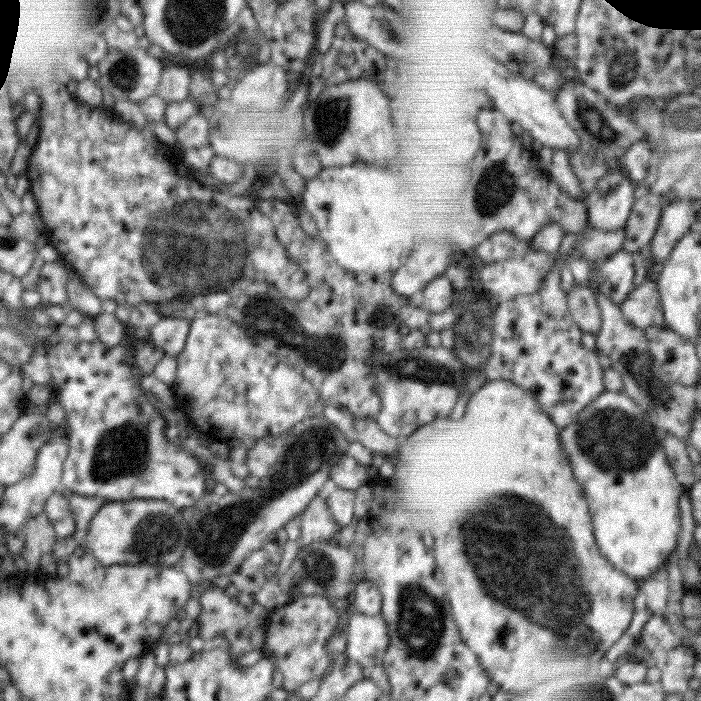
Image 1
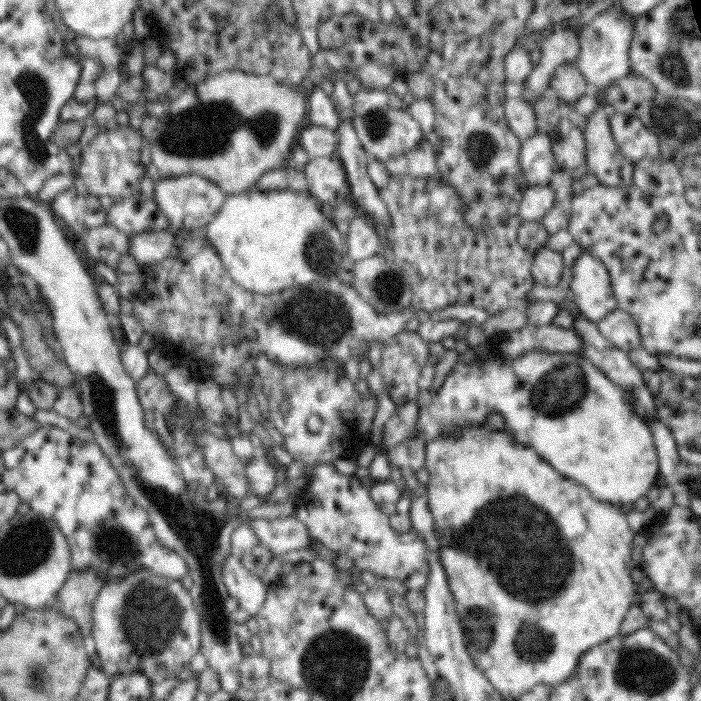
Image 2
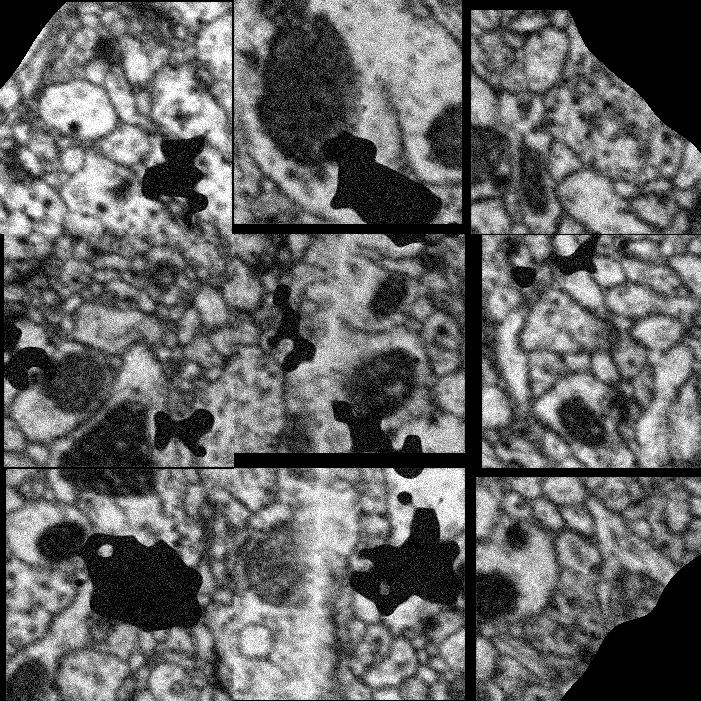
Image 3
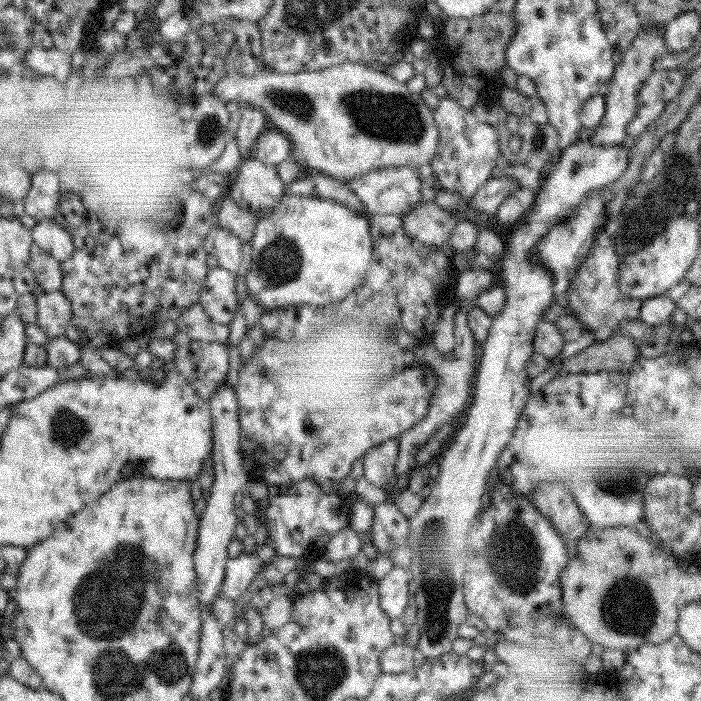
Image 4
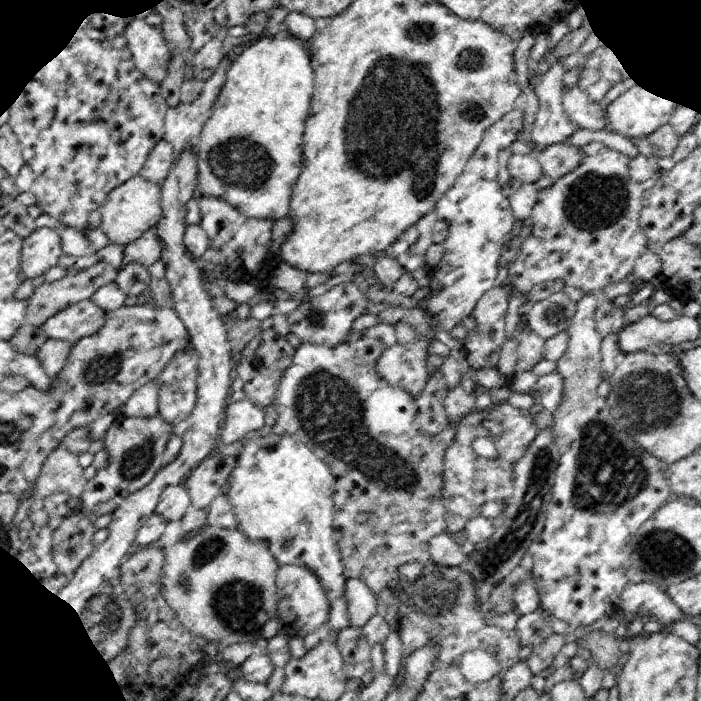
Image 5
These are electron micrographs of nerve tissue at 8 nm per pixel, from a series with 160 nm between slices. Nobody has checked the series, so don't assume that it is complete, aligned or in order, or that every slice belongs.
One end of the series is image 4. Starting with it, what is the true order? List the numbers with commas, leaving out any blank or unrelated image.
4, 2, 5, 3, 1

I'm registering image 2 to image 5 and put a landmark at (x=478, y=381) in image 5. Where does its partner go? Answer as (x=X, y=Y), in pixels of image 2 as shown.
(x=251, y=463)

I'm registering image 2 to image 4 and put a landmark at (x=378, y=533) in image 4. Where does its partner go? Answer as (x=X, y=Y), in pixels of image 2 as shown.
(x=262, y=539)

